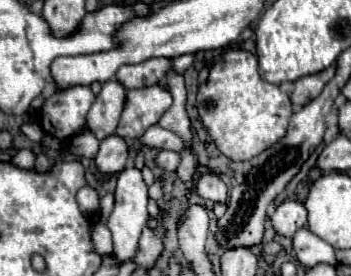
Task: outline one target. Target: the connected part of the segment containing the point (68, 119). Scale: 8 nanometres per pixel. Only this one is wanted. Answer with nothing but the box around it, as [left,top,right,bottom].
[41,85,95,139]

